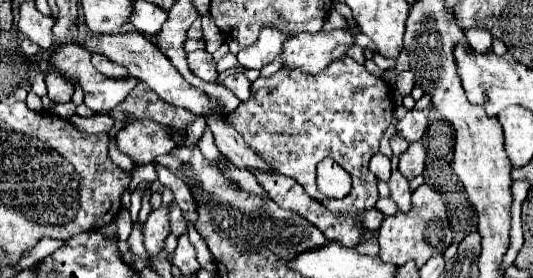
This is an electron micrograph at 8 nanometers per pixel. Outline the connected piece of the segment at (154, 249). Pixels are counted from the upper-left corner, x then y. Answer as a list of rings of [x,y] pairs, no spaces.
[[[164,188],[162,194],[162,207],[158,211],[152,211],[144,223],[142,235],[144,235],[144,247],[150,257],[156,257],[164,249],[164,239],[170,235],[170,217],[168,207],[173,202],[173,193]]]

